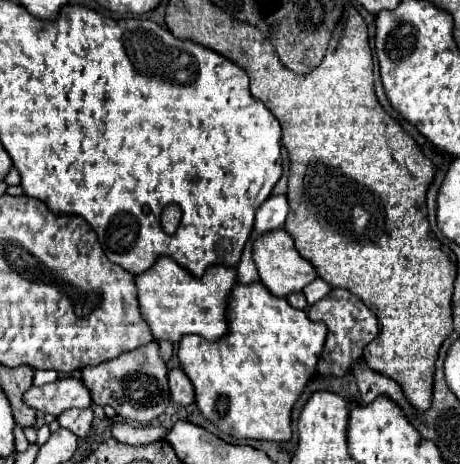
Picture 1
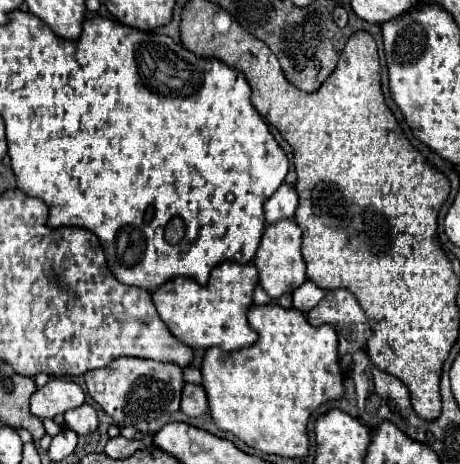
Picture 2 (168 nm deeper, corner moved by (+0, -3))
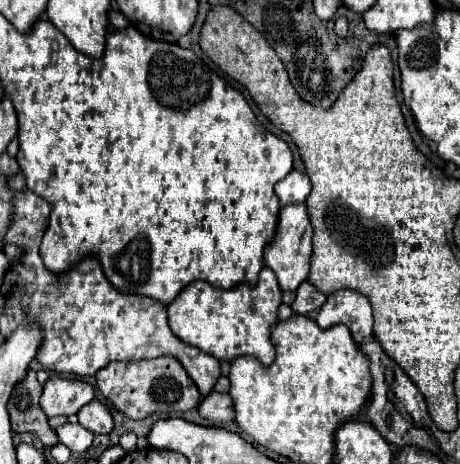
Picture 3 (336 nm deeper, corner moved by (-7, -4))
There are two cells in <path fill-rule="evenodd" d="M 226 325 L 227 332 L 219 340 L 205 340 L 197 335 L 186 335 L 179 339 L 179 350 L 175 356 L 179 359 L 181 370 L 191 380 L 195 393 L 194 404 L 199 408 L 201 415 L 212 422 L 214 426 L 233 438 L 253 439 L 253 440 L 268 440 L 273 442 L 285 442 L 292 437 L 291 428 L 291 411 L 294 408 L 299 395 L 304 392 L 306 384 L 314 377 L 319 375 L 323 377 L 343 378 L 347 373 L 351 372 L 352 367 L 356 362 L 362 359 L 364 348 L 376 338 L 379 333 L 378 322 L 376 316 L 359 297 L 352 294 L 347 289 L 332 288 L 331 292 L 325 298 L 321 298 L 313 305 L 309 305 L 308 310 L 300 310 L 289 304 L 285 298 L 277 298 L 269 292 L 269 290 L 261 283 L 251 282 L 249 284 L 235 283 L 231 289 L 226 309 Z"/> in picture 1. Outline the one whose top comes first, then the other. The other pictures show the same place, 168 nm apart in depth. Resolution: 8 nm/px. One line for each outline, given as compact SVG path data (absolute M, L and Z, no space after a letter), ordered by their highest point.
M260 281L251 282L249 284L235 283L227 301L226 325L228 326L227 332L217 341L205 340L194 334L185 334L185 336L182 336L181 339L179 339L179 350L177 350L175 356L179 359L181 370L185 372L186 376L193 384L195 393L194 404L199 408L201 415L219 428L219 430L221 430L220 432L233 436L233 438L252 438L253 440L268 440L273 442L285 442L286 440L291 439L291 411L293 410L299 395L304 392L306 384L314 377L314 375L316 375L316 365L319 355L321 355L321 352L323 351L327 327L325 327L325 324L322 322L313 322L313 320L309 319L309 316L307 316L307 311L293 307L285 298L273 296Z
M332 288L325 298L309 305L307 316L313 322L322 322L327 327L323 351L316 365L316 375L323 377L343 378L351 372L356 362L362 359L364 348L379 333L376 316L359 297L347 289Z

